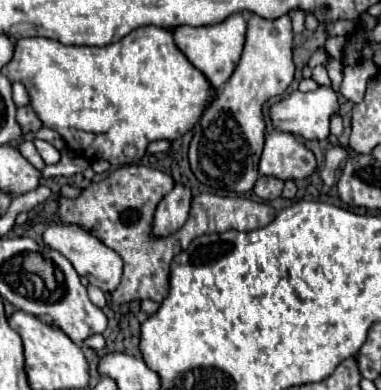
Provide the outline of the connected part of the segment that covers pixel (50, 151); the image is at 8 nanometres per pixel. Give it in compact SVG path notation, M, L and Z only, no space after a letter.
M34 139L34 145L36 145L36 149L38 149L38 153L40 153L40 157L44 159L46 165L54 165L54 163L60 161L60 151L58 151L52 143L48 143L48 141L40 141L40 139Z

